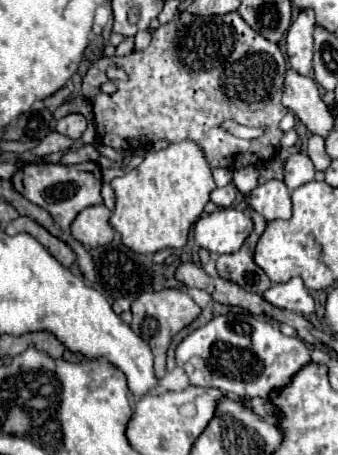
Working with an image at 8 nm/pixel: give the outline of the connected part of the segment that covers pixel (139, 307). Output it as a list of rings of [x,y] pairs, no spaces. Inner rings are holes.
[[[164,289],[158,293],[142,293],[134,303],[132,303],[132,331],[136,331],[136,335],[140,335],[148,347],[154,353],[154,371],[156,371],[156,379],[162,379],[166,375],[166,351],[170,347],[172,337],[182,331],[184,327],[188,327],[196,317],[200,315],[200,307],[192,301],[192,297],[184,291],[176,291],[176,289]]]

